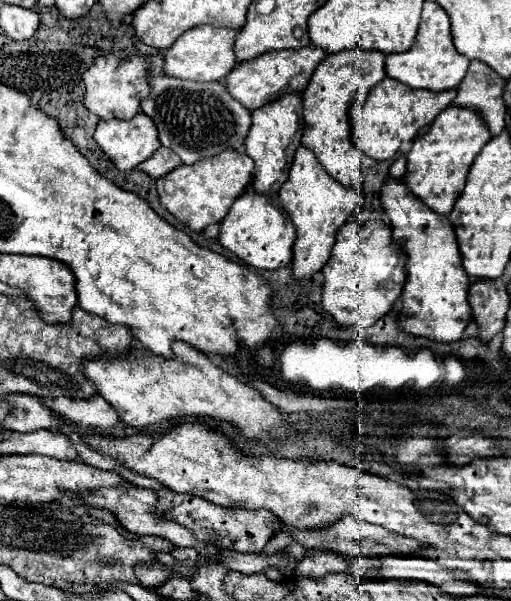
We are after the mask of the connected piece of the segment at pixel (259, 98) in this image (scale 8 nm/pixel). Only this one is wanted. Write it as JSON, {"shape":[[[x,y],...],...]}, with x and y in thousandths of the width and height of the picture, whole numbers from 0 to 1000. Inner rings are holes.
{"shape":[[[599,77],[599,80],[587,80],[587,83],[532,83],[524,90],[509,90],[493,100],[477,100],[477,103],[466,103],[454,120],[438,130],[438,143],[442,150],[454,156],[454,163],[462,163],[477,180],[485,183],[501,183],[540,163],[548,163],[556,153],[591,153],[618,110],[634,100],[638,87],[626,83],[626,80],[614,80],[614,77]]]}

